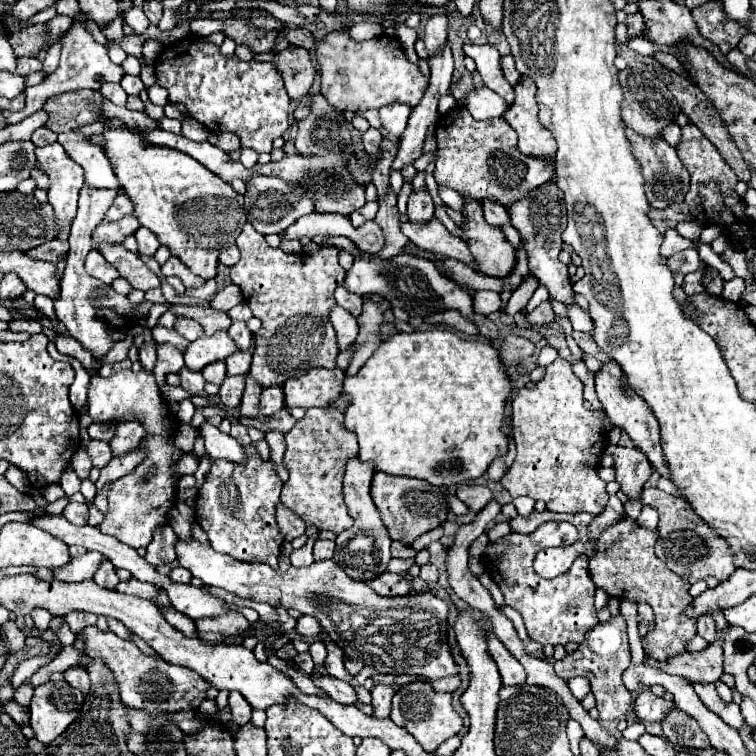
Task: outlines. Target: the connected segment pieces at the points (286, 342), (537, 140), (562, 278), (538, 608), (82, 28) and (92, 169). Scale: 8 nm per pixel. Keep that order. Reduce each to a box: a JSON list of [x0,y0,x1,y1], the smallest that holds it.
[[229,222,345,388],[503,76,555,158],[507,182,577,306],[481,522,599,646],[3,14,123,126],[59,132,121,188]]

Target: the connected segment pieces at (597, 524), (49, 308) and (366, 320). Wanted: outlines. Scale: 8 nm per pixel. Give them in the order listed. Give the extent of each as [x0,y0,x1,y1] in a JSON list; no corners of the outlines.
[[589,496,623,540],[35,294,59,328],[345,296,391,376]]

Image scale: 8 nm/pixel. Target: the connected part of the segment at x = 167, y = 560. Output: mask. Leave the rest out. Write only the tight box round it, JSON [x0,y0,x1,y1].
[145,524,175,566]

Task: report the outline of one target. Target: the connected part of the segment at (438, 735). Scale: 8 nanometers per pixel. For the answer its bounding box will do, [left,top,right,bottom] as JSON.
[391,682,463,752]

